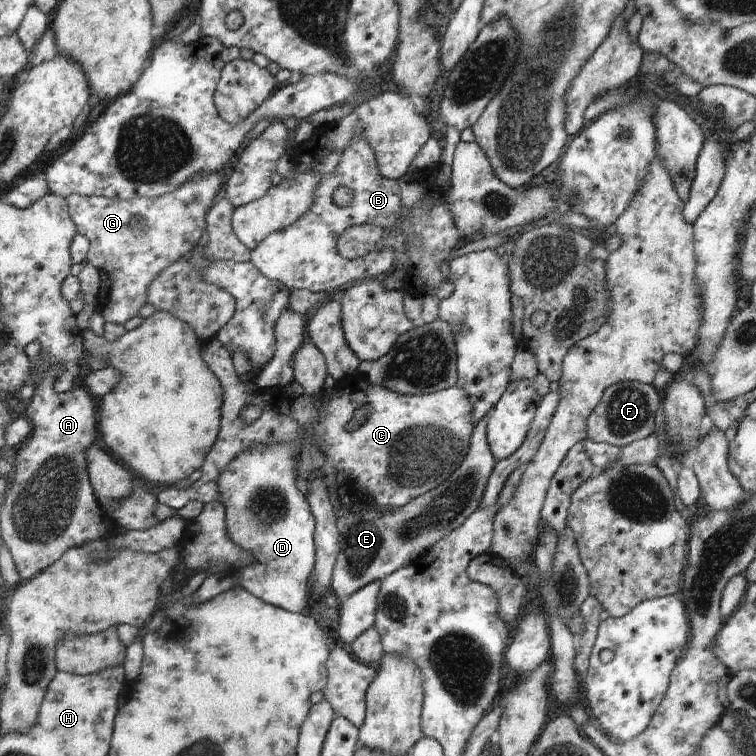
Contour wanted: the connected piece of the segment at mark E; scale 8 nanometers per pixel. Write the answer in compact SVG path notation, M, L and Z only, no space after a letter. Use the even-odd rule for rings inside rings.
M488 414L476 422L470 437L468 454L458 470L450 474L442 484L410 500L399 510L381 510L377 506L370 506L369 510L351 513L349 506L355 501L353 493L348 491L346 484L338 488L342 507L340 516L336 516L340 552L331 577L332 594L336 597L350 596L363 586L382 580L395 570L427 556L436 542L462 526L466 518L482 504L490 472L497 463L488 444L487 424Z

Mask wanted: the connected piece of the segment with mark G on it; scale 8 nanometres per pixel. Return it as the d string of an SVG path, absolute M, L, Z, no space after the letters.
M219 172L214 174L196 174L190 182L170 194L158 198L136 197L126 201L110 200L106 197L70 194L66 196L68 214L76 226L76 232L89 240L89 250L86 262L92 264L100 272L98 289L98 311L102 313L105 324L123 325L138 316L138 312L148 300L146 298L150 282L168 266L186 258L187 254L207 234L207 214L218 190L222 187L222 177Z

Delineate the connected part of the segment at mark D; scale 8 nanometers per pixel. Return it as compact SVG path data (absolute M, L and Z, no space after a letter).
M254 444L254 448L248 448L244 452L240 452L232 462L228 462L228 466L224 468L224 472L220 474L218 478L218 492L220 492L220 503L224 505L225 519L226 519L226 532L228 532L228 540L232 540L234 544L238 544L242 550L250 552L252 554L252 563L244 568L238 568L235 570L235 574L238 575L238 587L244 588L260 600L266 602L266 604L271 604L278 606L278 608L283 608L284 610L290 611L291 613L300 613L306 605L308 604L308 598L310 596L310 577L311 572L315 564L315 542L314 542L314 528L315 520L314 515L310 512L310 506L308 506L308 501L304 494L298 490L296 487L297 469L296 469L296 458L299 457L299 451L296 448L292 448L290 444Z

